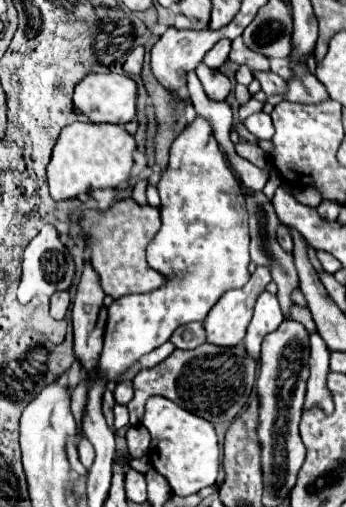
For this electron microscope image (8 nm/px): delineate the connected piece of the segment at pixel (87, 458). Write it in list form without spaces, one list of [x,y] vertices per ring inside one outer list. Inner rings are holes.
[[[82,439],[82,441],[80,441],[80,445],[78,445],[78,453],[80,453],[80,461],[82,461],[82,465],[84,465],[86,469],[90,469],[92,463],[94,463],[94,447],[92,447],[92,443],[90,443],[88,439]]]

